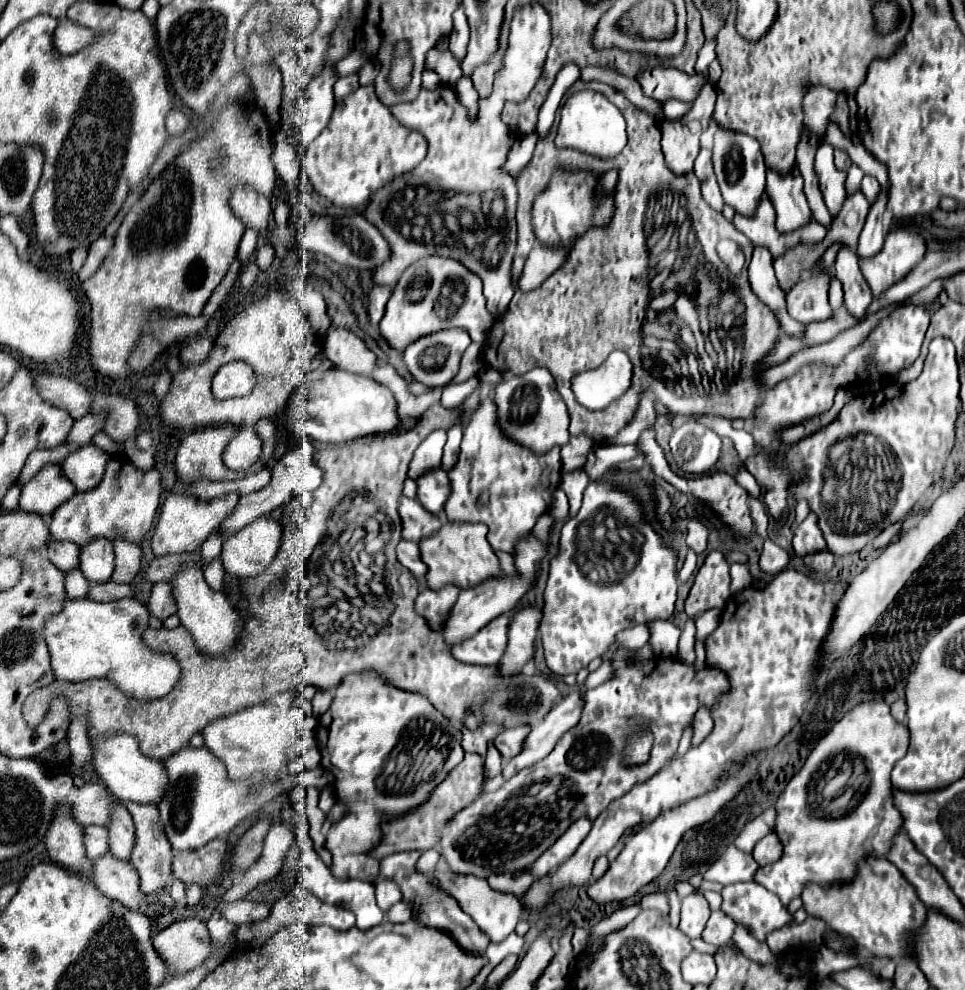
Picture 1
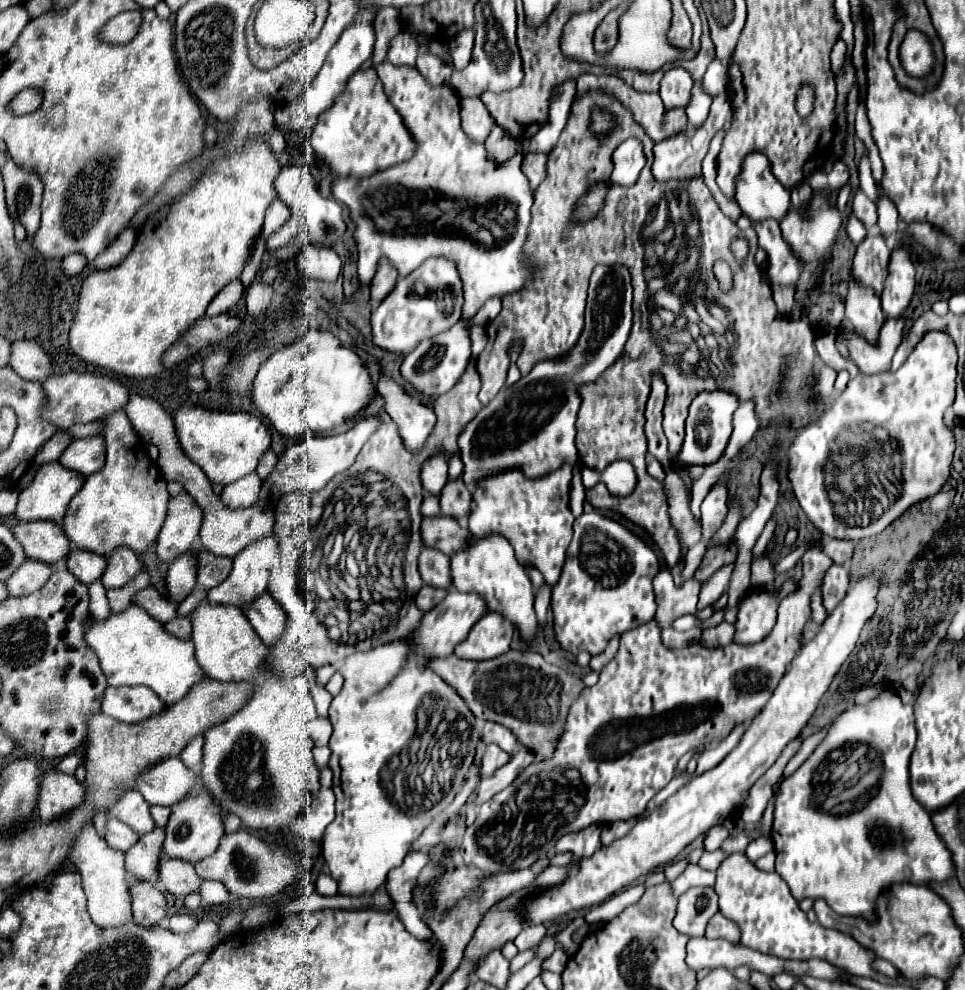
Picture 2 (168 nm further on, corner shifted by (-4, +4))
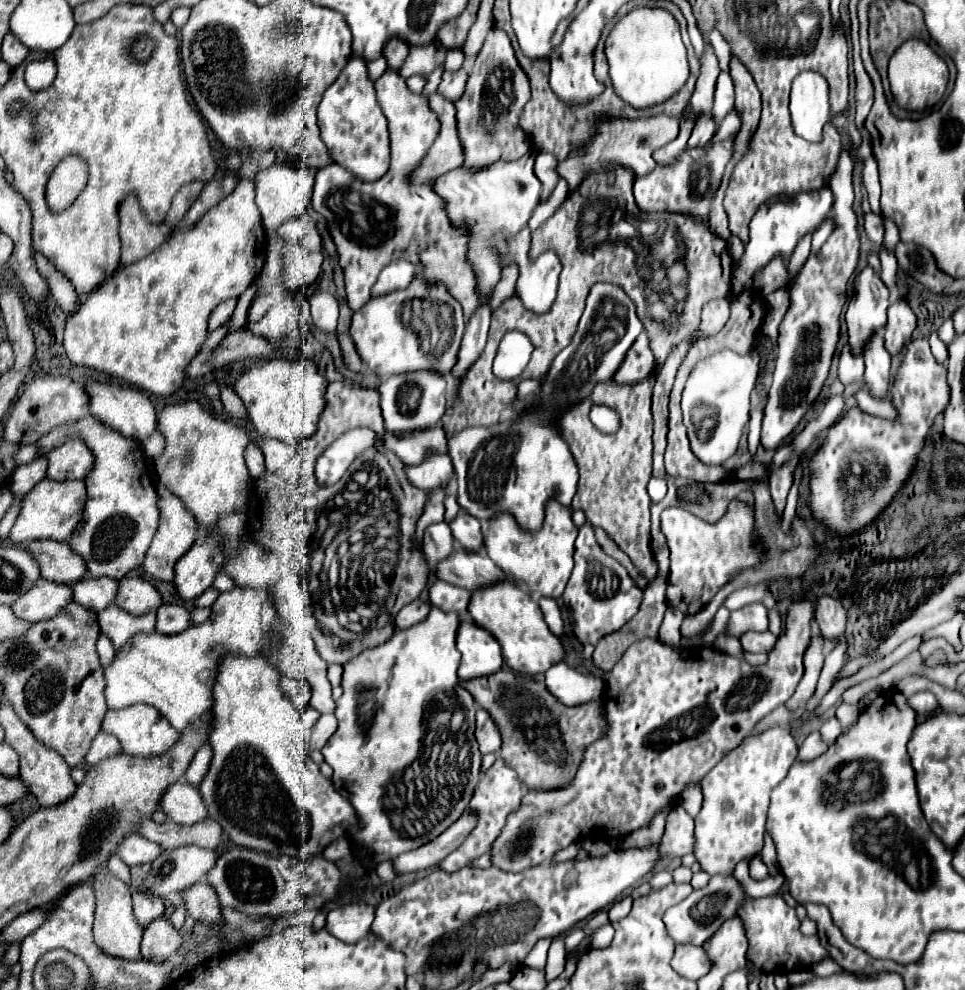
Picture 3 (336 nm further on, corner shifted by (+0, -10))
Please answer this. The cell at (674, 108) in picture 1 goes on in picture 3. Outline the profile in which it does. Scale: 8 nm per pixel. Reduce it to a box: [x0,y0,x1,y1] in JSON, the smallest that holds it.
[687,116,717,148]

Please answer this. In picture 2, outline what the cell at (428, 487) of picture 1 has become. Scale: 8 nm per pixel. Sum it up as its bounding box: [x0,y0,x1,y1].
[441,478,473,518]

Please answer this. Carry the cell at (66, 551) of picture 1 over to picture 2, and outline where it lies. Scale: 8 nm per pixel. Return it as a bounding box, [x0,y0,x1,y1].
[65,548,107,584]

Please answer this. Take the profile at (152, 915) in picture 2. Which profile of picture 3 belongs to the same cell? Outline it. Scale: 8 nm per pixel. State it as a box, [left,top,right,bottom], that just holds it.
[141,918,181,962]

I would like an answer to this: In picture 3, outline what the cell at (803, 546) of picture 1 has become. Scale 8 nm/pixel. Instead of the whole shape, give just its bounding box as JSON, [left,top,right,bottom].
[493,602,813,872]

